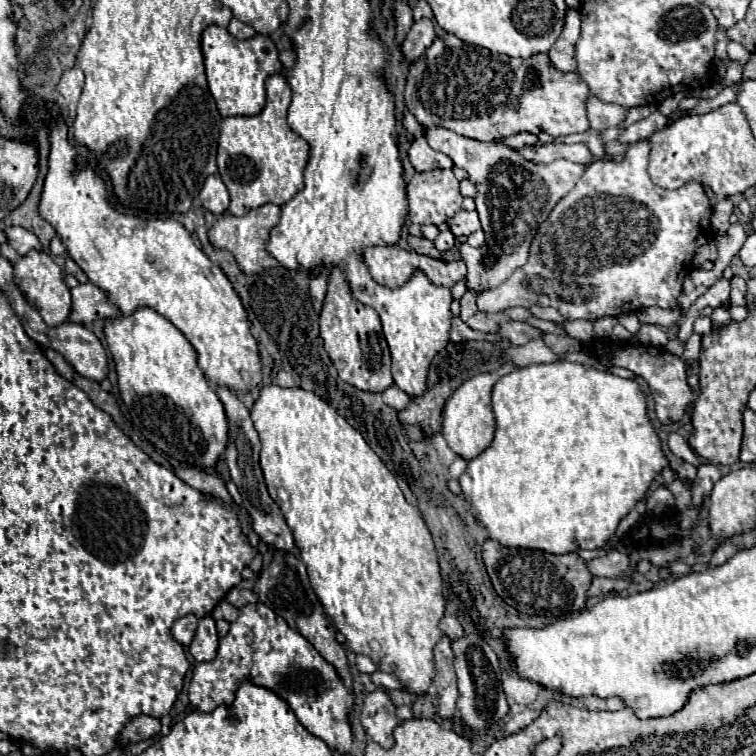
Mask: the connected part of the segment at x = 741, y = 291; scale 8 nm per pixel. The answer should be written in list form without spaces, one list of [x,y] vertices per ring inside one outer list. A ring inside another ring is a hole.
[[[733,275],[733,279],[731,279],[731,303],[733,305],[747,305],[747,301],[745,301],[745,279],[739,275]]]

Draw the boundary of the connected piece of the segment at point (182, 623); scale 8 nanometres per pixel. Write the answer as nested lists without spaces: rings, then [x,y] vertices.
[[[185,615],[185,617],[177,619],[175,625],[171,627],[173,639],[175,639],[177,643],[185,645],[185,647],[191,643],[195,631],[197,631],[197,617],[195,617],[195,615]]]

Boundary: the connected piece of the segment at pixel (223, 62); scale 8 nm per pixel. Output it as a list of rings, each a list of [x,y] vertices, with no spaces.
[[[209,25],[201,33],[201,51],[205,59],[209,91],[217,103],[221,117],[257,115],[265,107],[265,79],[279,73],[279,53],[271,37],[255,35],[251,39],[237,39],[225,27]]]

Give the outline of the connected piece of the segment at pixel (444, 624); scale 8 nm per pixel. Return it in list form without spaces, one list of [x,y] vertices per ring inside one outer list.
[[[445,613],[443,619],[439,621],[439,629],[441,629],[449,639],[457,639],[457,637],[463,635],[463,627],[459,625],[457,617],[453,617],[453,615],[449,615],[449,613]]]

